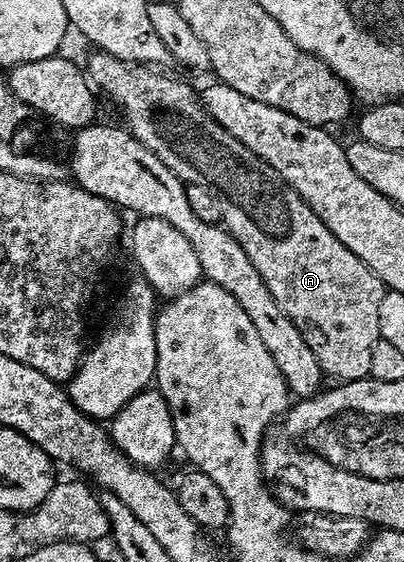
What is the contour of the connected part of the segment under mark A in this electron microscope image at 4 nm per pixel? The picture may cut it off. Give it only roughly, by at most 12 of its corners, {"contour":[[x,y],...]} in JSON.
{"contour":[[99,51],[89,82],[210,187],[321,370],[368,376],[384,282],[197,90]]}

